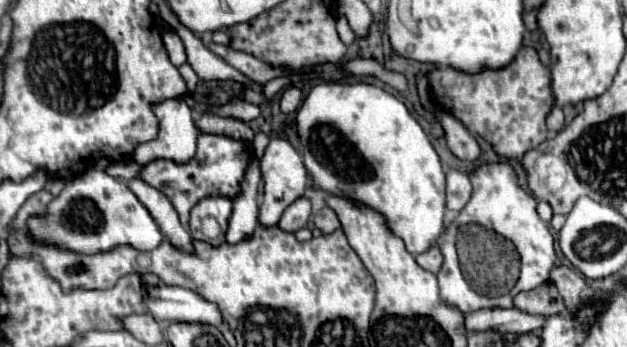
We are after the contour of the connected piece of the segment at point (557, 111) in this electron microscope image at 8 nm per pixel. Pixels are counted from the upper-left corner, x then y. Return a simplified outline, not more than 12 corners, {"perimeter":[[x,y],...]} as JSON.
{"perimeter":[[553,106],[547,116],[547,128],[559,132],[563,128],[563,110]]}

